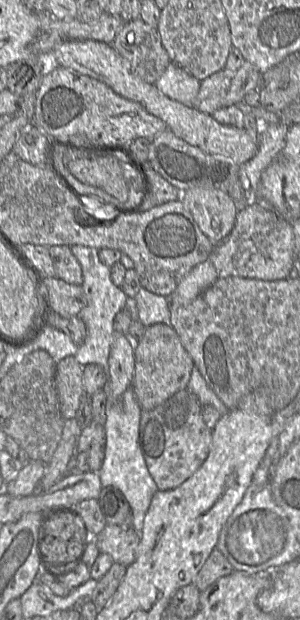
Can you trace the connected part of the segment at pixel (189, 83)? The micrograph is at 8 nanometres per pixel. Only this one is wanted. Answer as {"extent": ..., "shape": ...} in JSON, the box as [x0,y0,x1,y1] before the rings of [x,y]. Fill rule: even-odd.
{"extent":[155,62,200,107],"shape":[[[171,62],[155,85],[169,98],[193,107],[199,93],[200,82],[188,71]]]}

